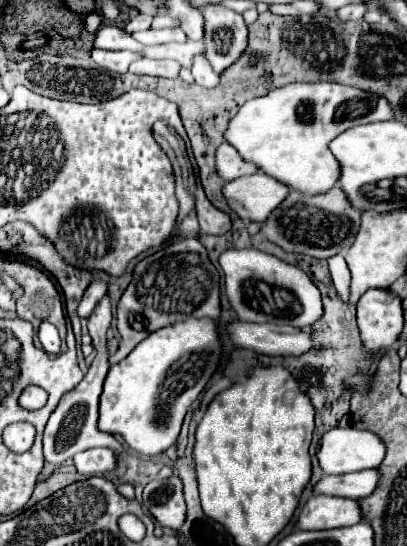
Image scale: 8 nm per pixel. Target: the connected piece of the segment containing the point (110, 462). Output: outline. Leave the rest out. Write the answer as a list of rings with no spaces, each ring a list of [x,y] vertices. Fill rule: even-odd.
[[[87,449],[75,455],[75,467],[83,475],[101,475],[115,467],[115,453],[111,449]]]

